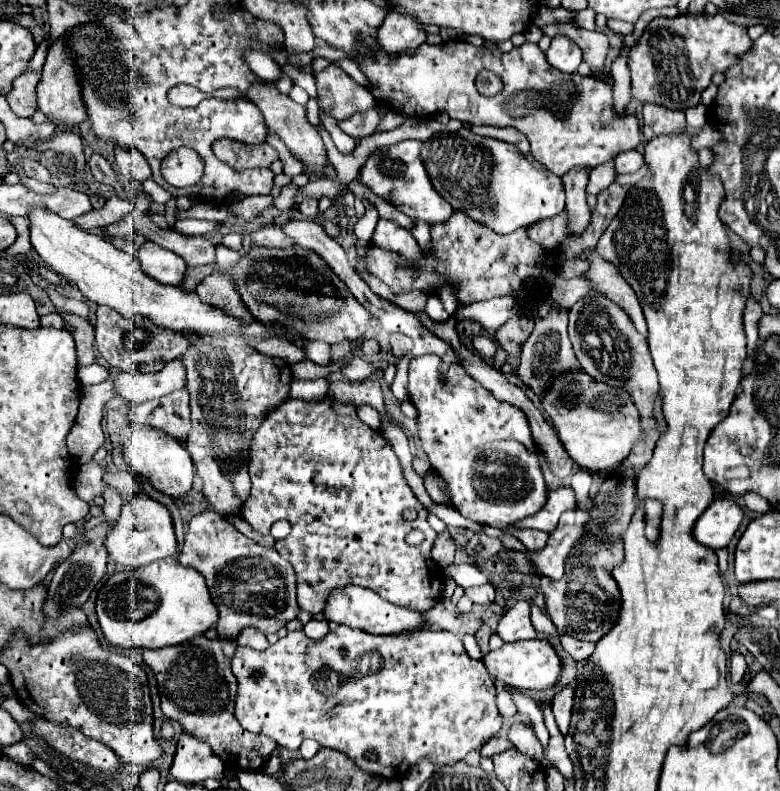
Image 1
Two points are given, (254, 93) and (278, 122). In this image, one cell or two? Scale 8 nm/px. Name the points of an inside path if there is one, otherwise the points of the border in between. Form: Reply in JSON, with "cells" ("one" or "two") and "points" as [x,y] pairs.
{"cells":"one","points":[[269,103]]}

